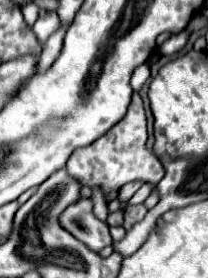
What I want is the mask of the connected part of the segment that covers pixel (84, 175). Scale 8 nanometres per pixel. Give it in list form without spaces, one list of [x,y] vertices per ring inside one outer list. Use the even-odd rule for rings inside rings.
[[[134,92],[132,94],[132,104],[130,104],[126,116],[114,128],[110,128],[104,136],[100,136],[96,142],[74,150],[74,154],[66,162],[66,170],[68,170],[68,174],[72,178],[76,178],[80,184],[84,184],[88,188],[100,186],[106,200],[116,198],[118,188],[122,188],[124,184],[134,182],[134,180],[158,184],[162,180],[162,176],[164,176],[164,166],[148,150],[146,138],[148,138],[148,134],[146,134],[146,116],[144,116],[142,100]]]

